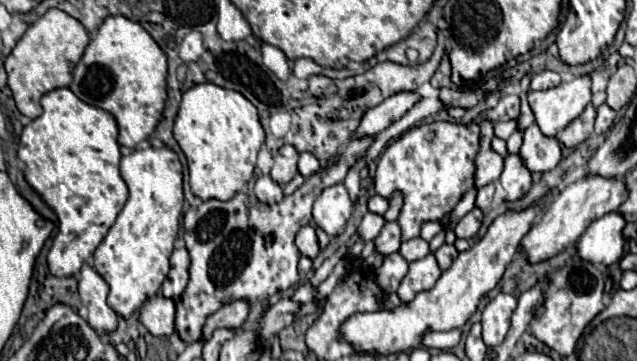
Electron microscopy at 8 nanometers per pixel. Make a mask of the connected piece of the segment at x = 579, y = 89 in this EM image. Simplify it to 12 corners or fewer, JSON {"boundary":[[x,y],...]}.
{"boundary":[[585,74],[527,100],[541,132],[557,132],[591,102]]}

